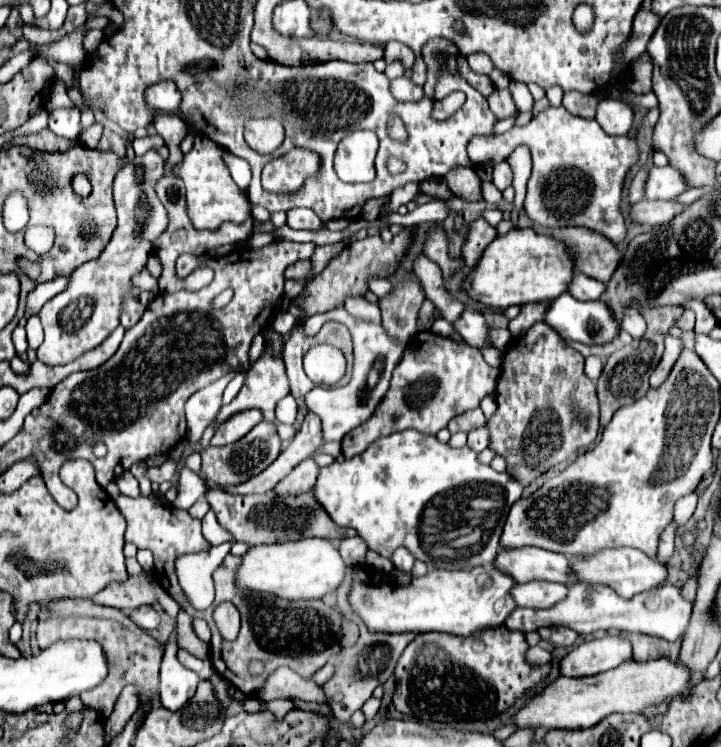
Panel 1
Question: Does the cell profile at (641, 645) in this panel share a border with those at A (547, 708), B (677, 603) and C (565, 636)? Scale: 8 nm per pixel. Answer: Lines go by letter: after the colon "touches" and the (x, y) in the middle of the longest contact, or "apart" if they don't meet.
A: touches (658, 657)
B: touches (651, 636)
C: apart

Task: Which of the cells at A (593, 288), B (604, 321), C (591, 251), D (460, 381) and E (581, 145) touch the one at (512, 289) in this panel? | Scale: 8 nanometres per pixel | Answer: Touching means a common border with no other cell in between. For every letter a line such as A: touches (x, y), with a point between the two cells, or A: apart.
A: touches (571, 281)
B: touches (558, 296)
C: touches (568, 245)
D: apart
E: touches (541, 230)

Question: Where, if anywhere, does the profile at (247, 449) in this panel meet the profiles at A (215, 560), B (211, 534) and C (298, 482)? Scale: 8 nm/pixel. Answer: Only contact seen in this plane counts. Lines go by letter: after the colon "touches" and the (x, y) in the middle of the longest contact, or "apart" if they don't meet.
A: apart
B: apart
C: apart

